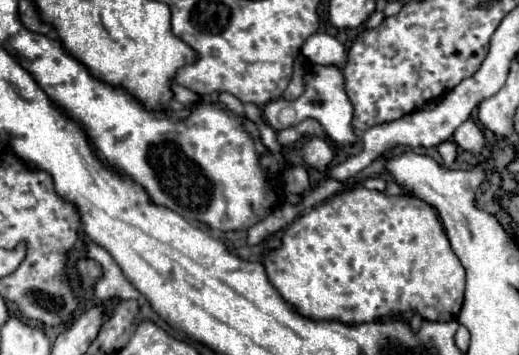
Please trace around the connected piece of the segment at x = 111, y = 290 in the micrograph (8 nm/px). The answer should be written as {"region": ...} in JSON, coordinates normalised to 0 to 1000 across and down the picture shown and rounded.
{"region":[[[171,687],[168,715],[171,715],[171,727],[187,732],[198,755],[198,783],[183,806],[183,834],[191,845],[210,845],[210,839],[268,845],[272,839],[268,817],[260,817],[260,806],[245,789],[245,777],[229,755],[229,744],[218,732],[218,721],[202,699],[195,699],[187,687]]]}

